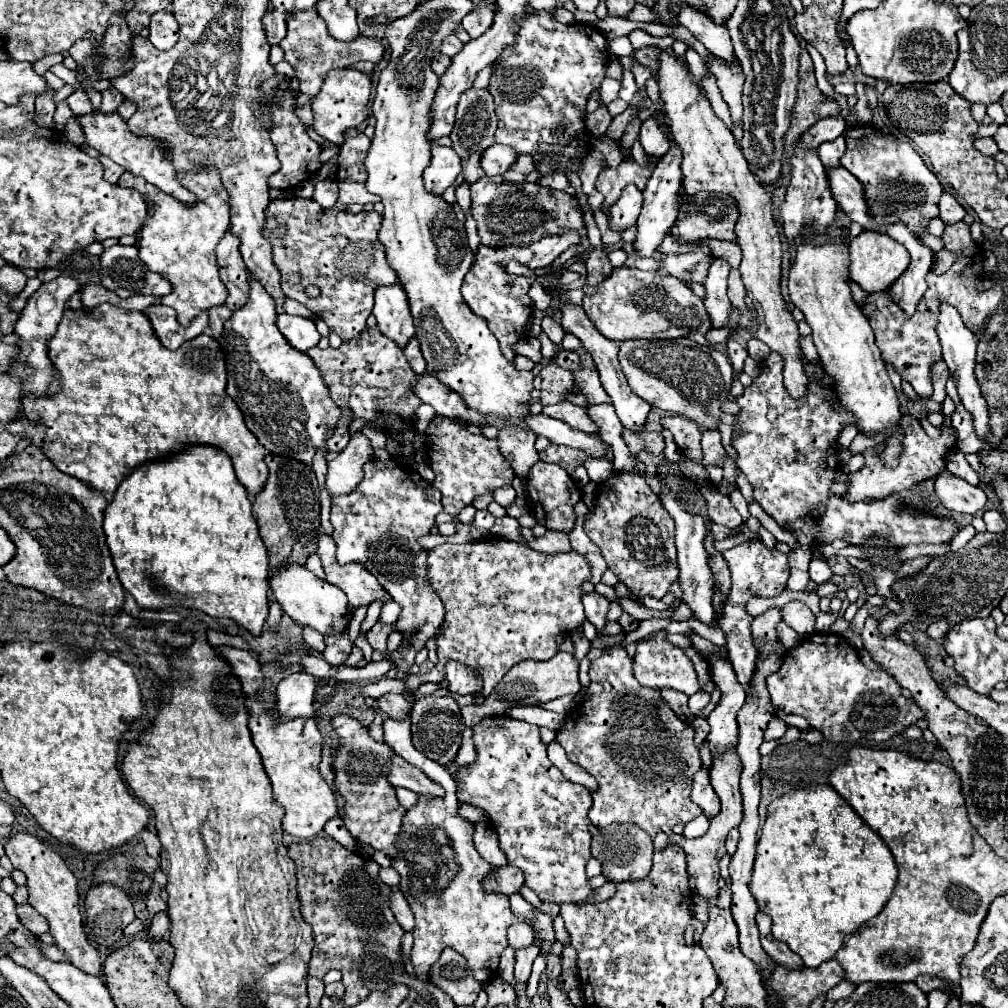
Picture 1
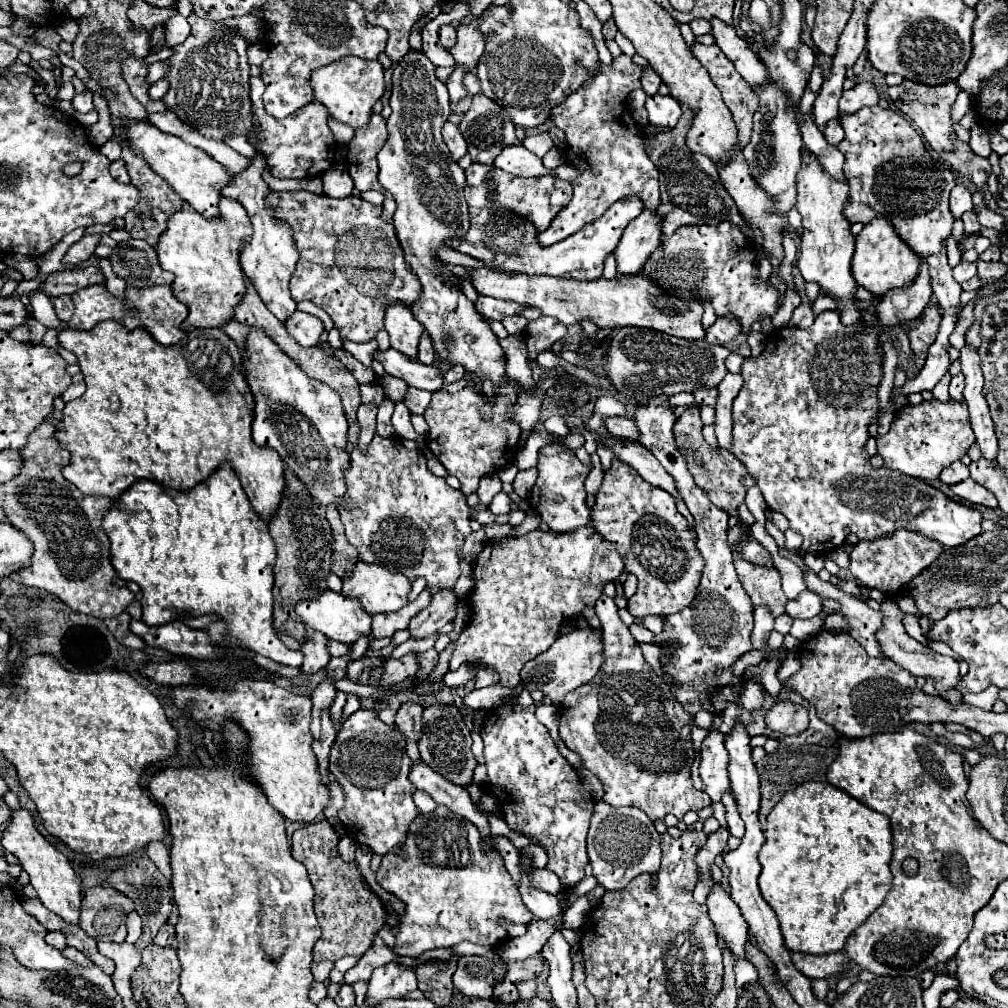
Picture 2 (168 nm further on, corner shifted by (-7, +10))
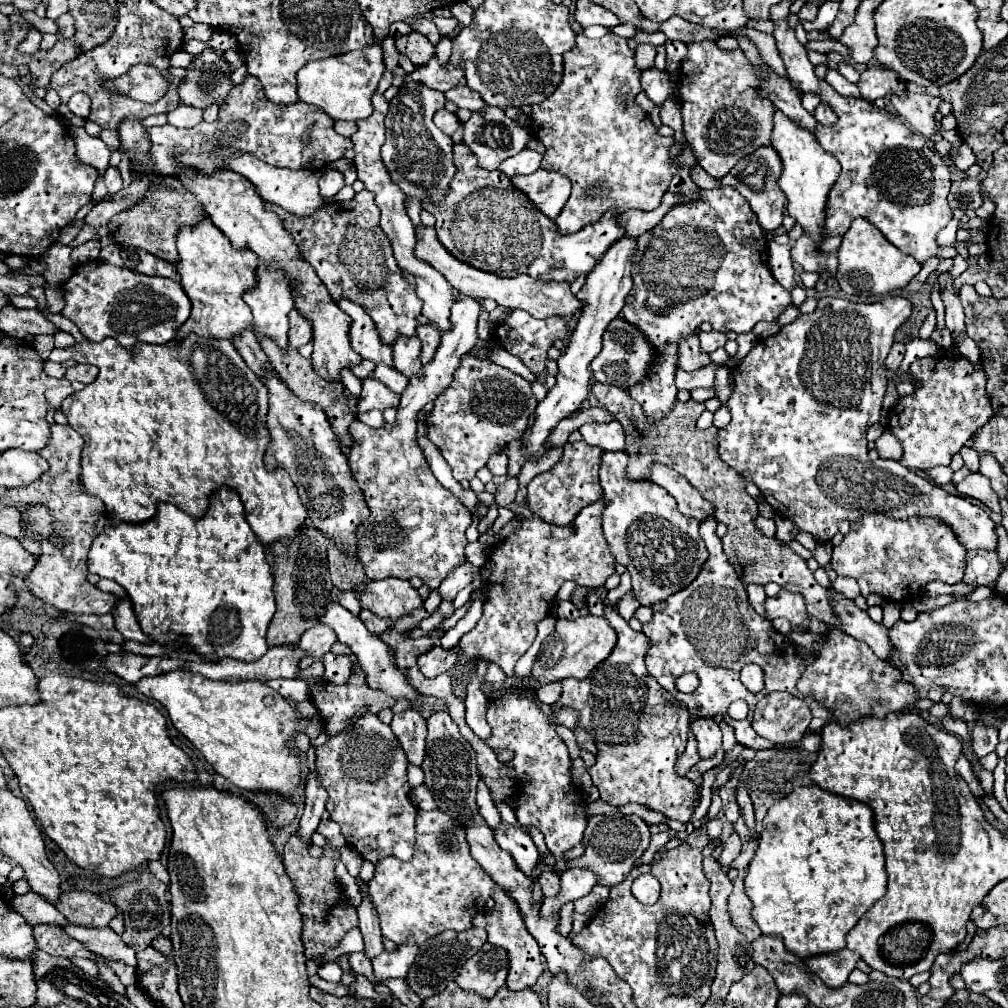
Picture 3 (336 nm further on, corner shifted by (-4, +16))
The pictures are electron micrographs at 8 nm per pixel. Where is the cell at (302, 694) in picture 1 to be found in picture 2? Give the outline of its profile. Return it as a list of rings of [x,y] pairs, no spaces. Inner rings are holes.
[[[310,632],[300,650],[304,652],[304,664],[300,668],[304,676],[312,676],[314,672],[322,670],[330,660],[330,654],[326,650],[326,636],[324,634]]]

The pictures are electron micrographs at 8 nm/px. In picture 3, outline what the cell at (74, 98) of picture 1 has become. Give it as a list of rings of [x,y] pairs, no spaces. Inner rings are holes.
[[[79,92],[79,94],[73,94],[71,96],[71,100],[69,100],[69,110],[71,110],[71,114],[75,114],[75,116],[81,116],[81,118],[87,118],[89,116],[89,96],[87,94],[83,94],[83,92]]]

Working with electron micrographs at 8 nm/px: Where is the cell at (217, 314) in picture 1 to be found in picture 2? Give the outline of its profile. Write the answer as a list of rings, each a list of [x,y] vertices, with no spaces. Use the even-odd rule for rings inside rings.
[[[232,318],[232,322],[226,322],[226,326],[222,326],[222,330],[242,348],[244,346],[244,340],[248,336],[248,326],[242,326],[236,318]]]

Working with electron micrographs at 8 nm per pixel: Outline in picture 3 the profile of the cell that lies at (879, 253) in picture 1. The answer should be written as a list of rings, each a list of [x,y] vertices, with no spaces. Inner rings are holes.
[[[855,218],[851,222],[851,228],[843,234],[837,256],[839,266],[835,280],[837,286],[849,296],[875,296],[901,290],[921,270],[921,264],[913,256],[903,254],[899,248],[895,248],[869,220],[863,218]]]

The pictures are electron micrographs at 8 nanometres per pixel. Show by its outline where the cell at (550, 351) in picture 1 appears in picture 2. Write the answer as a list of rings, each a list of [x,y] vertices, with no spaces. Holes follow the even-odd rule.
[[[542,316],[538,320],[528,322],[524,338],[526,338],[530,360],[536,360],[538,352],[548,350],[554,342],[562,340],[564,336],[566,336],[566,326],[560,324],[556,318]]]

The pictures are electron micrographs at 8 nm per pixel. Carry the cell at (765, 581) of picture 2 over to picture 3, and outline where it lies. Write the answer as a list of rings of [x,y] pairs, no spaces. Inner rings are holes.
[[[593,382],[591,394],[597,398],[601,406],[605,406],[617,422],[621,422],[625,436],[627,436],[627,448],[629,464],[627,464],[627,478],[633,482],[649,480],[651,464],[661,462],[673,470],[677,470],[681,476],[685,476],[693,488],[697,488],[715,508],[715,518],[727,526],[727,534],[721,538],[723,550],[737,570],[743,584],[769,584],[775,582],[785,590],[797,592],[805,598],[809,616],[825,622],[835,624],[835,614],[831,610],[829,602],[829,590],[819,586],[813,578],[813,572],[807,568],[807,562],[797,556],[787,544],[779,542],[777,538],[767,538],[757,526],[757,502],[745,492],[745,484],[741,482],[739,474],[727,466],[717,452],[717,428],[711,426],[707,430],[697,430],[697,418],[705,410],[705,404],[689,400],[689,402],[675,402],[675,408],[663,416],[657,422],[645,420],[643,408],[639,408],[639,402],[631,400],[629,392],[611,384]]]

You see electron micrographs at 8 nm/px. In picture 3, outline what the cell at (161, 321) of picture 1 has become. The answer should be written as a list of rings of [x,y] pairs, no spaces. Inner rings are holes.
[[[89,260],[77,264],[73,276],[61,284],[65,308],[63,316],[71,320],[81,334],[91,342],[105,338],[117,340],[123,348],[133,348],[137,342],[167,344],[191,314],[191,302],[181,284],[171,278],[145,276],[101,262]]]

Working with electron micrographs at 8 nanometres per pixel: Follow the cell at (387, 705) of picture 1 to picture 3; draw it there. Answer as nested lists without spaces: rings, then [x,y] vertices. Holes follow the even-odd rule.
[[[405,710],[393,716],[391,728],[397,740],[401,742],[409,764],[421,766],[425,756],[425,736],[427,736],[425,718],[417,710]]]

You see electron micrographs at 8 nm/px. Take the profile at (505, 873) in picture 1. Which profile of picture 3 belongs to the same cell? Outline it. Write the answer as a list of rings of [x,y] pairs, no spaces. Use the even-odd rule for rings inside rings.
[[[543,872],[539,876],[539,886],[545,896],[557,896],[559,894],[559,874],[557,872]]]

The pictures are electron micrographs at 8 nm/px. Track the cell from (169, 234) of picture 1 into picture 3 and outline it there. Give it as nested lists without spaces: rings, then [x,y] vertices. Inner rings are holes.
[[[211,220],[199,222],[193,228],[183,226],[177,234],[177,250],[181,258],[177,272],[193,308],[189,320],[179,328],[175,340],[181,342],[189,334],[197,334],[201,338],[235,340],[235,336],[247,330],[253,320],[251,310],[243,302],[243,294],[255,288],[259,258],[249,250],[233,250],[227,236],[223,236],[223,232],[219,232]]]

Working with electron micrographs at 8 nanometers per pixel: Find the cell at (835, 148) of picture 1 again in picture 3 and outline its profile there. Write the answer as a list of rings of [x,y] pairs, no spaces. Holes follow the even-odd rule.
[[[821,102],[821,104],[817,106],[817,110],[815,110],[815,120],[817,120],[819,124],[831,126],[831,124],[837,122],[837,116],[835,116],[835,112],[833,112],[831,108],[827,108],[827,104]]]

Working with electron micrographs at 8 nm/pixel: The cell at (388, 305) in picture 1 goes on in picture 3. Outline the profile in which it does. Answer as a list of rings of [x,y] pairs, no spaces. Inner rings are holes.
[[[399,338],[393,344],[393,368],[405,378],[419,376],[423,364],[419,360],[421,342],[419,338]]]

